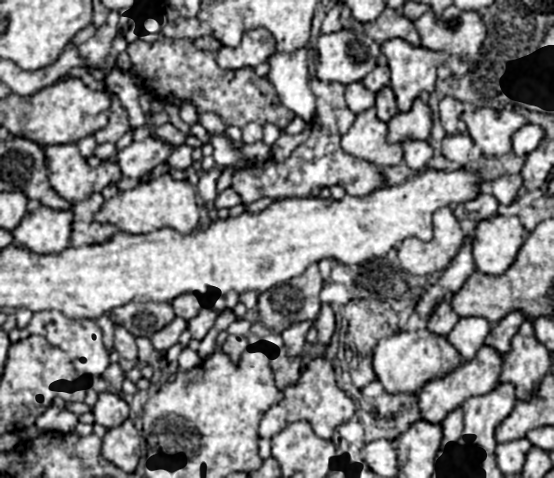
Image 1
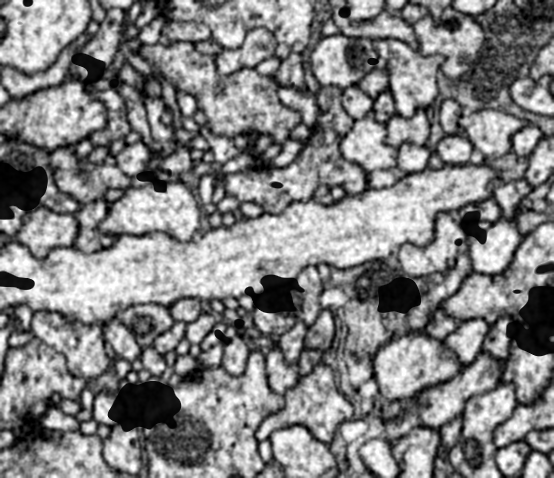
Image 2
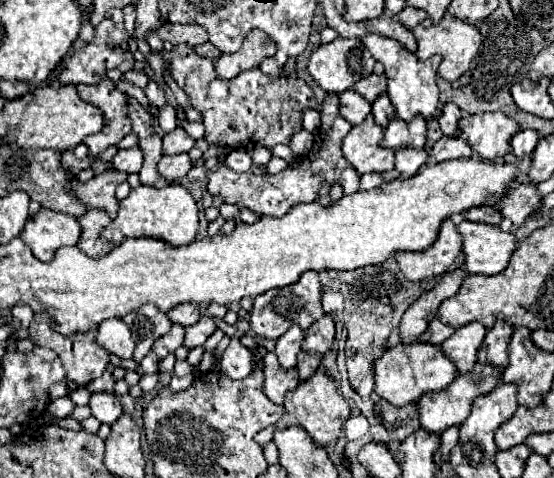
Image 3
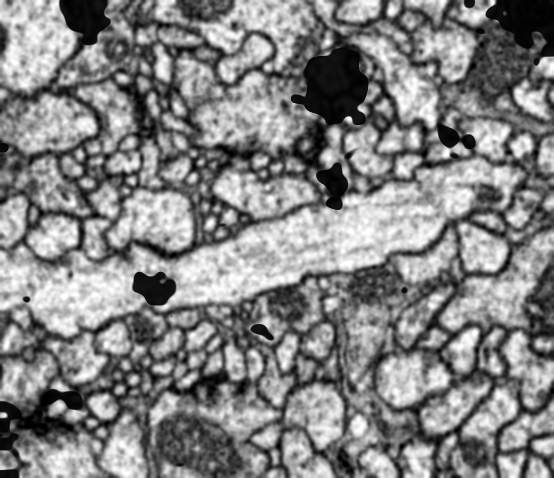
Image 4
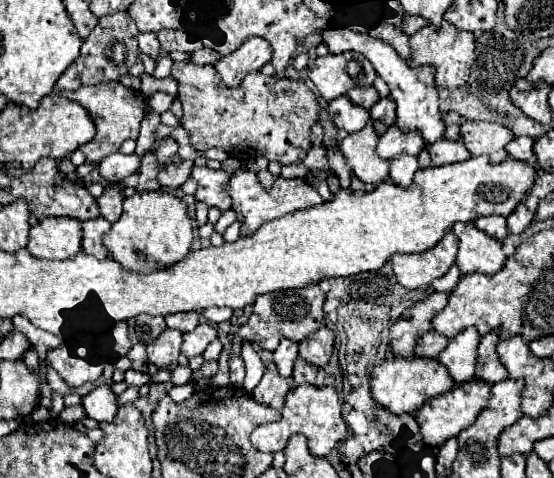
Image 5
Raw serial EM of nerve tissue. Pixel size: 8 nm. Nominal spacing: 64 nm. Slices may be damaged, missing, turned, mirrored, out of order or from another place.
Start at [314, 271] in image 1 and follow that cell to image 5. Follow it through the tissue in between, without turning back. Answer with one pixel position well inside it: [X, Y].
[293, 315]

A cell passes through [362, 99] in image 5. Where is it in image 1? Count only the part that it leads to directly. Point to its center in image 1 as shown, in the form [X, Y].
[379, 78]

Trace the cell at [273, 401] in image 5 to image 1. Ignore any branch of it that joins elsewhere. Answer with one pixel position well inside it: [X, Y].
[288, 370]

